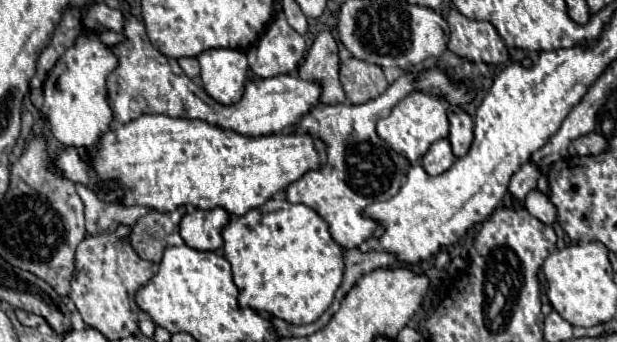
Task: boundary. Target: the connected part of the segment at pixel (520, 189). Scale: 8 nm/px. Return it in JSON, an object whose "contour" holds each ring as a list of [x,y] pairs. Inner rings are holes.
{"contour":[[[527,161],[511,179],[509,183],[509,191],[511,195],[515,197],[515,203],[517,201],[523,201],[525,195],[537,187],[537,177],[539,177],[539,167],[537,165],[531,165],[531,161]]]}

